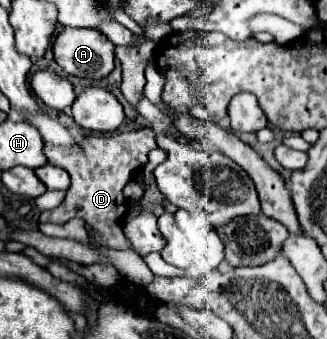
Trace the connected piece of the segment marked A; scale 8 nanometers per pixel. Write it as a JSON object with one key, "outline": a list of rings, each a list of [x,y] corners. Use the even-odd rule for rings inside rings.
{"outline":[[[62,29],[52,51],[68,75],[100,79],[114,67],[114,45],[96,29]]]}

